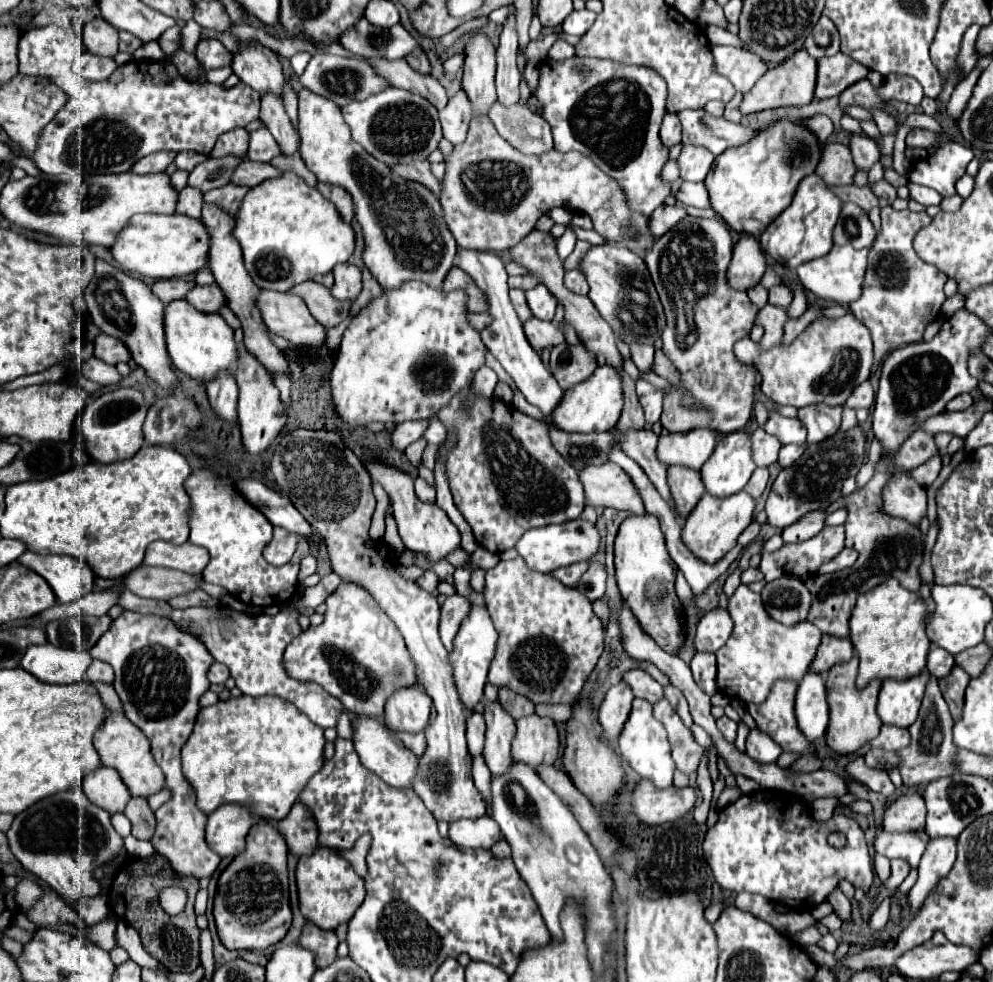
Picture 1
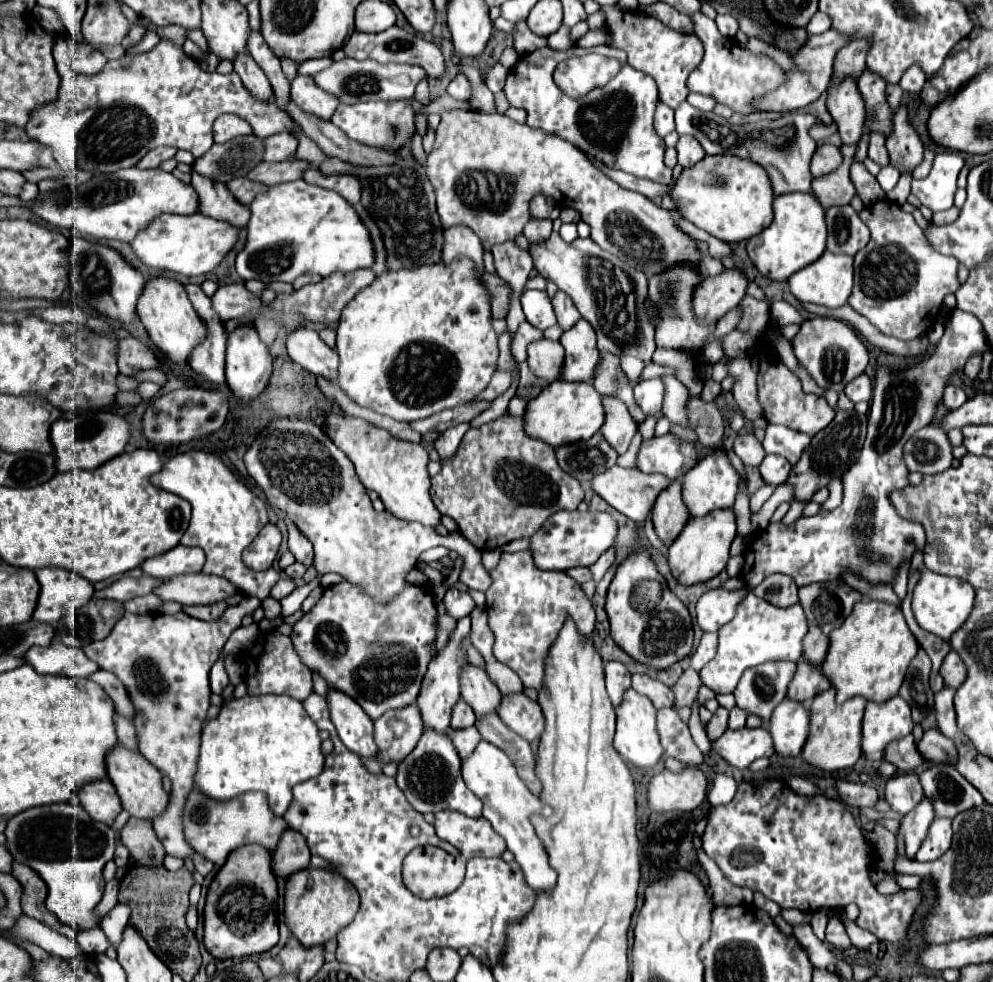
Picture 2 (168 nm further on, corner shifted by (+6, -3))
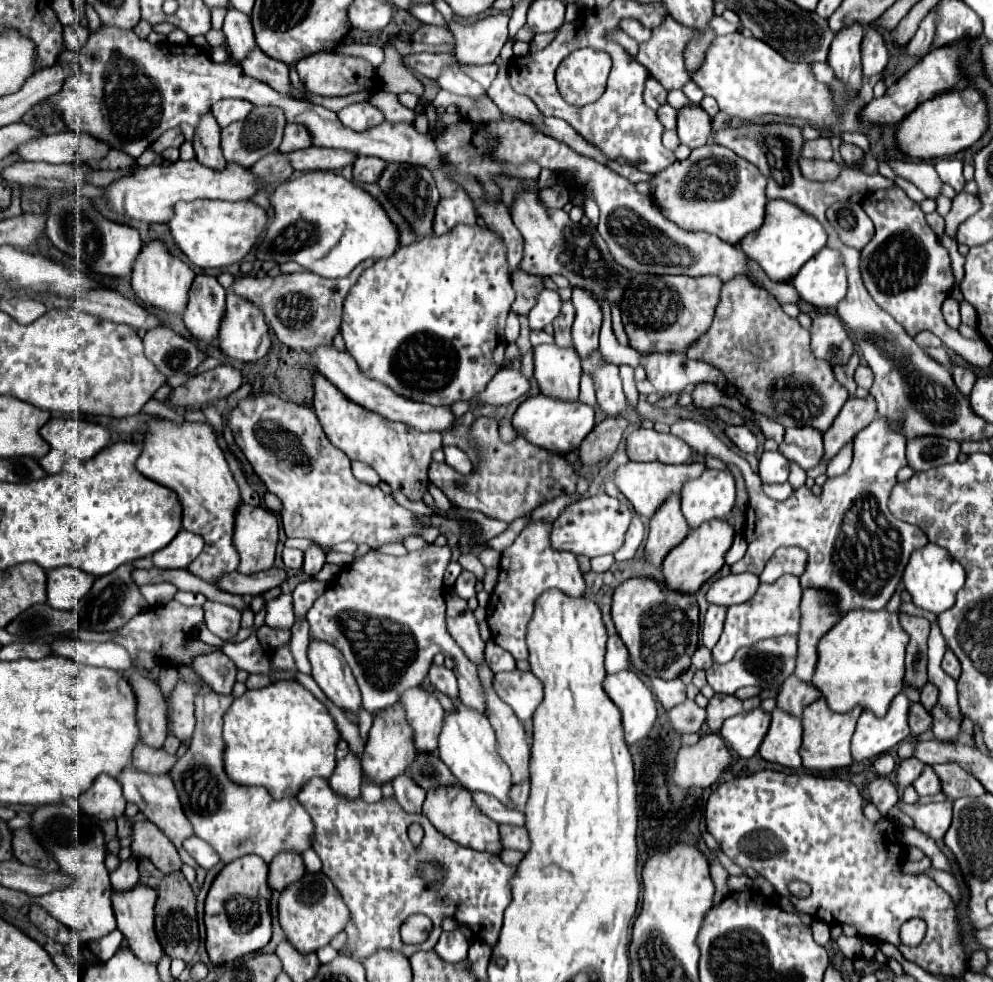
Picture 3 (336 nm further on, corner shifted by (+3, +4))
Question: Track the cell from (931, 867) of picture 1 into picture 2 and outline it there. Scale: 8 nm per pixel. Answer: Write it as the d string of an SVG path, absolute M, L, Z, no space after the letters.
M935 818L929 826L925 840L915 856L915 860L937 860L939 856L949 850L951 844L951 820L949 818Z

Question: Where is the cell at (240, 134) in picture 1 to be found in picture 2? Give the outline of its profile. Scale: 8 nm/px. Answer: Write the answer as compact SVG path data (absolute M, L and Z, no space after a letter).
M221 114L215 124L213 124L213 136L215 136L215 142L221 144L221 142L227 142L231 140L233 136L239 136L239 134L249 134L251 128L245 120L241 120L239 116L233 116L233 114Z

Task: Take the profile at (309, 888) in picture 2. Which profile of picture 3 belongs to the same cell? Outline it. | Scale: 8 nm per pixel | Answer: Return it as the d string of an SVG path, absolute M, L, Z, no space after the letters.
M322 871L318 873L306 873L302 879L288 885L278 903L278 917L280 925L288 937L288 941L300 951L300 953L312 953L324 945L330 943L330 939L340 933L346 923L350 921L350 911L344 905L344 899L340 893L336 893L336 887L332 885L330 877Z

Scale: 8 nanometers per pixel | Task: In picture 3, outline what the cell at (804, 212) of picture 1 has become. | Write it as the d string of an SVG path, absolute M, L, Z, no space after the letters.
M774 199L768 201L764 225L756 233L748 233L748 237L740 241L740 249L750 259L754 259L772 281L788 283L800 271L800 267L826 245L826 241L828 235L824 233L820 221L816 221L812 215L804 213L800 207L792 205L790 201Z

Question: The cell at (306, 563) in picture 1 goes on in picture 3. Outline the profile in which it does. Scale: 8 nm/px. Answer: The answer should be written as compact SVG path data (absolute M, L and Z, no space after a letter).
M284 549L282 561L284 561L284 567L286 569L302 569L304 553L300 549Z

